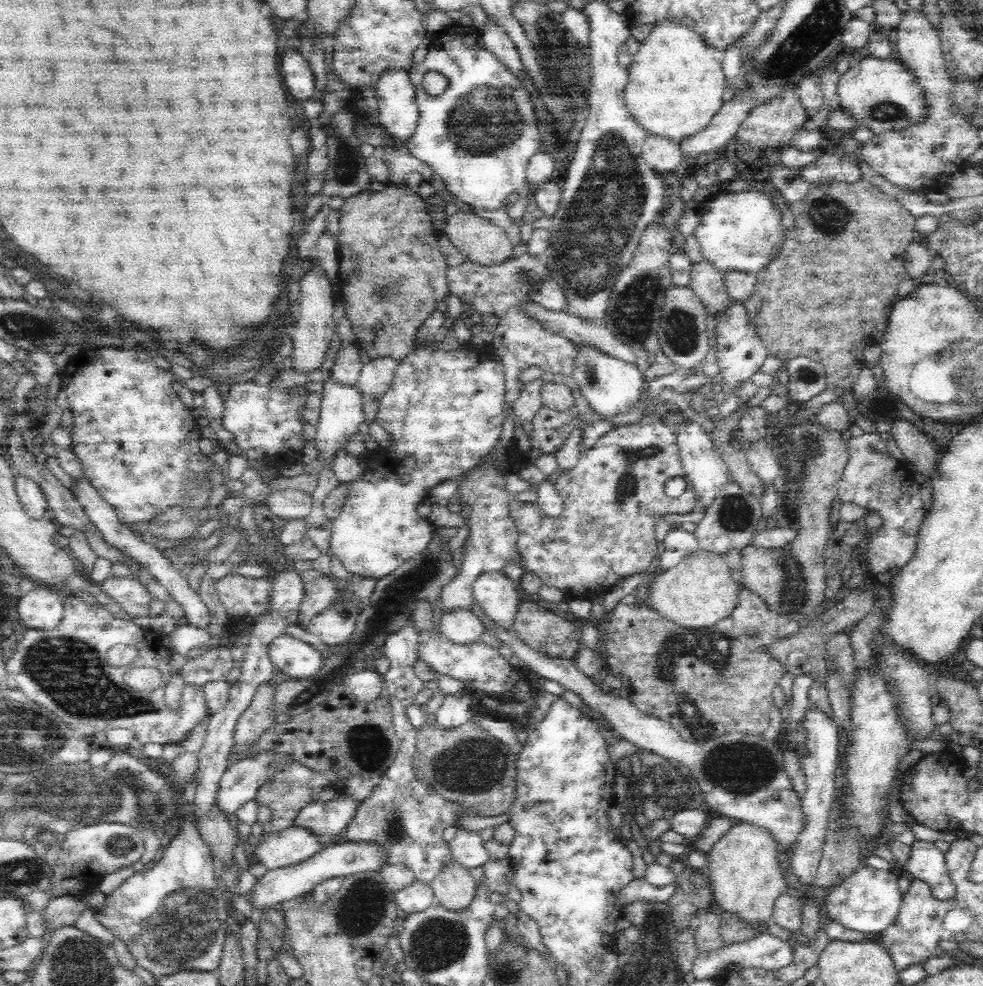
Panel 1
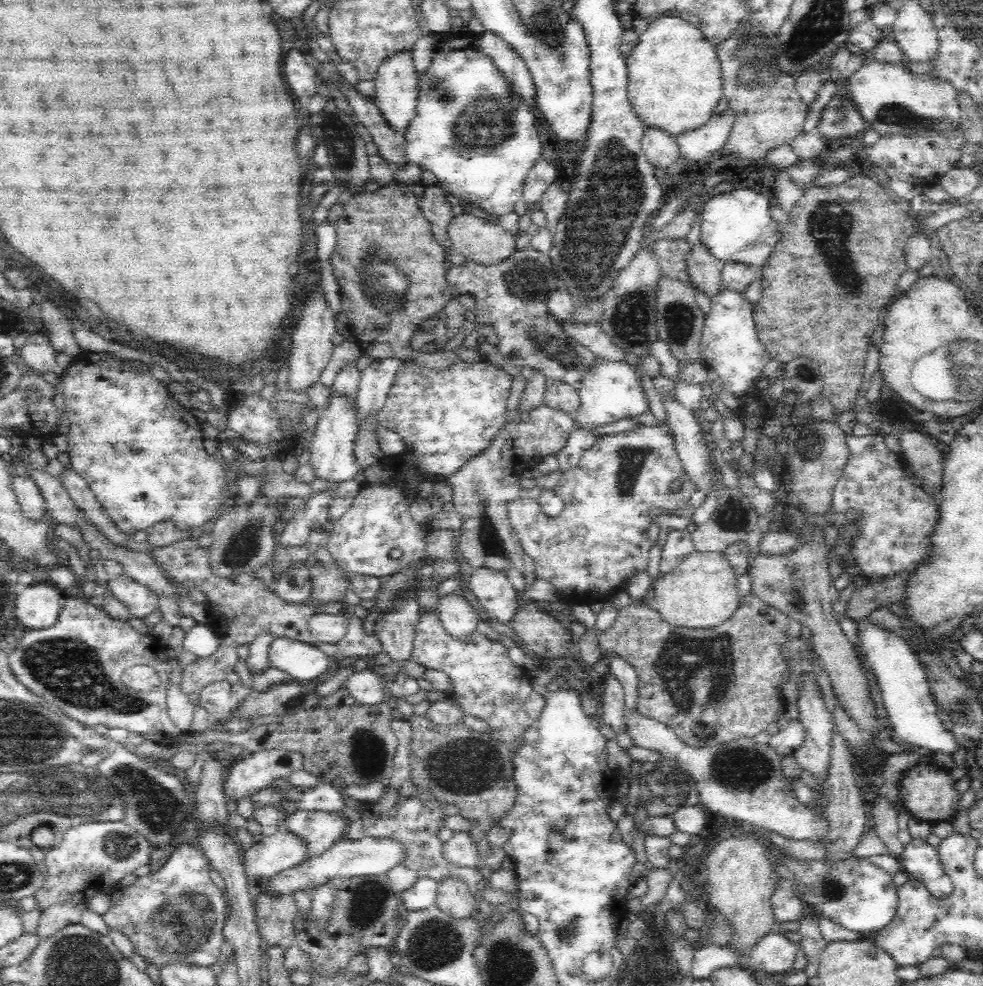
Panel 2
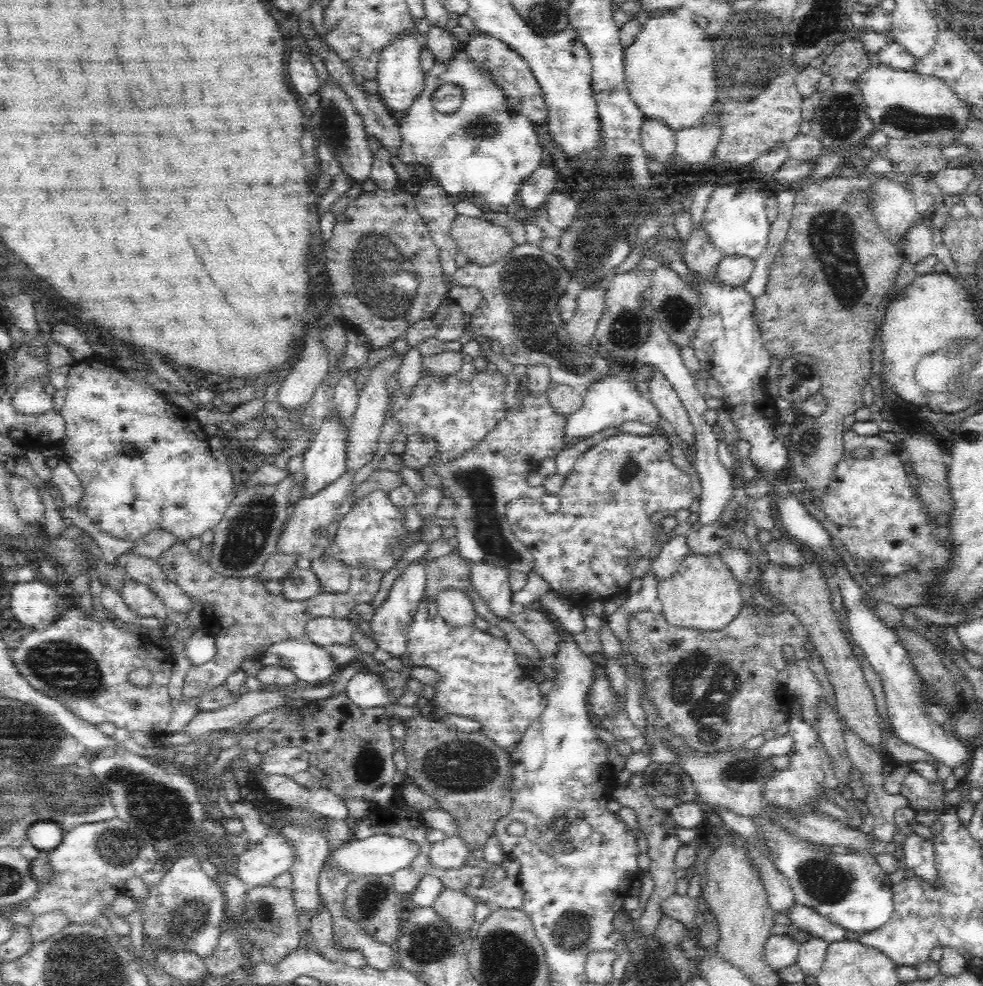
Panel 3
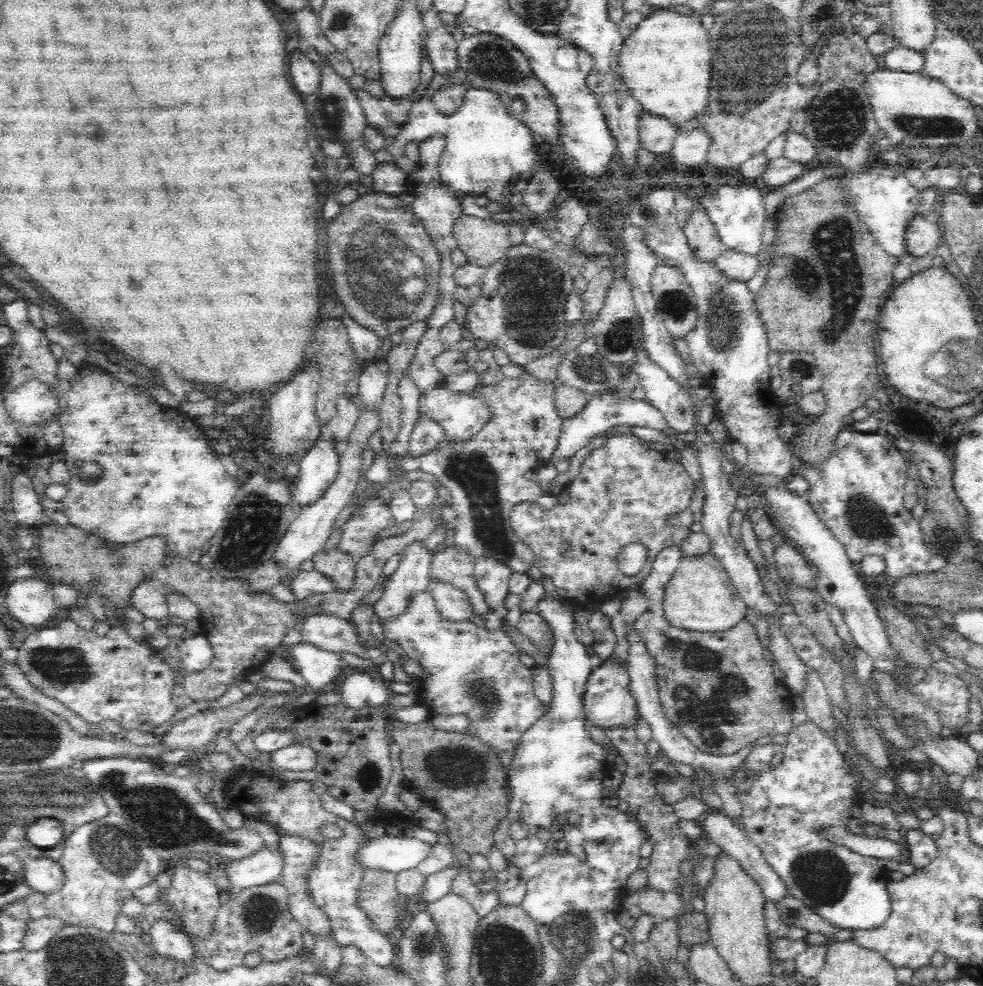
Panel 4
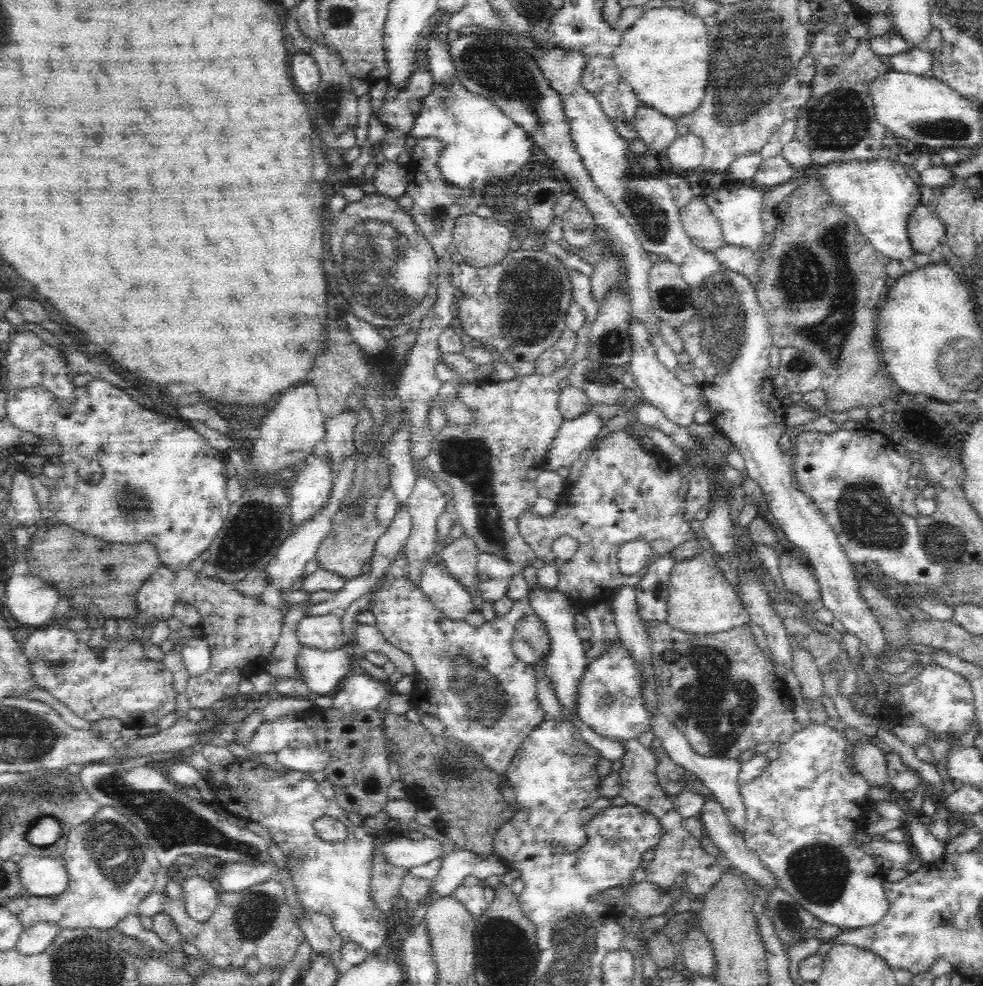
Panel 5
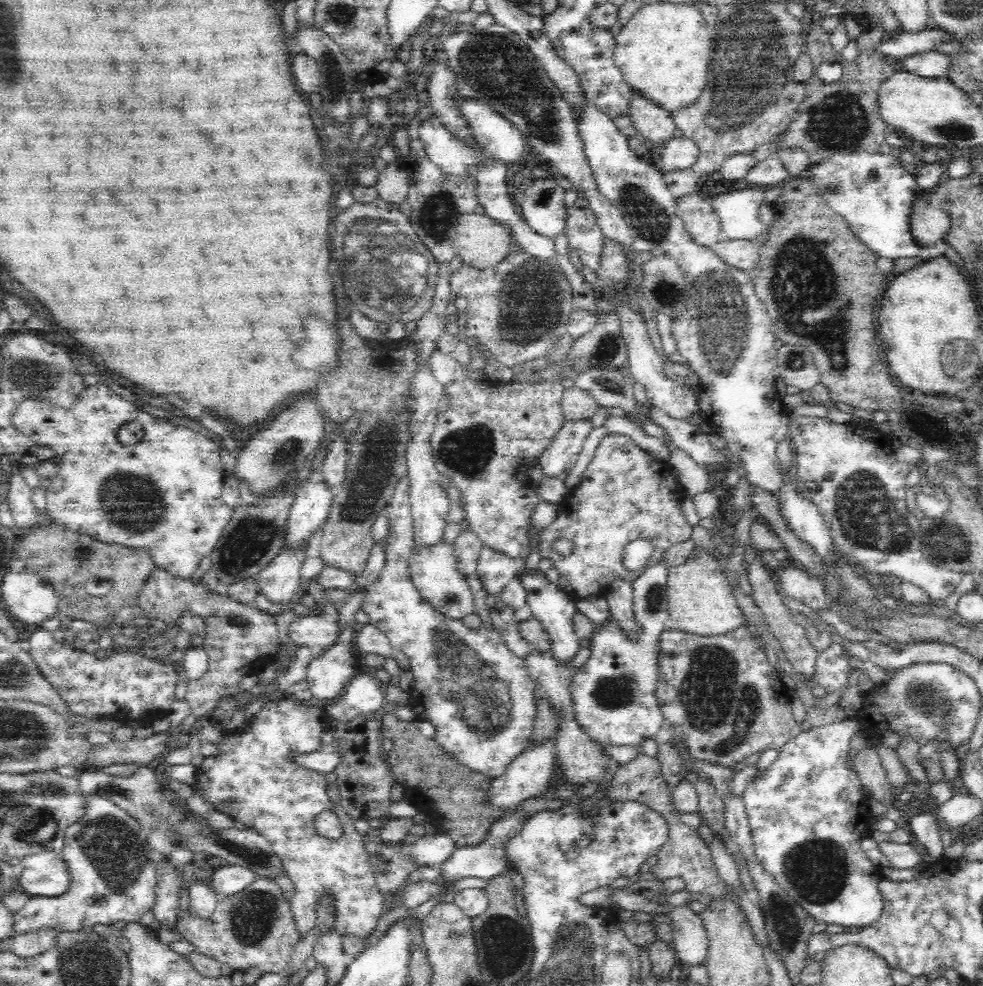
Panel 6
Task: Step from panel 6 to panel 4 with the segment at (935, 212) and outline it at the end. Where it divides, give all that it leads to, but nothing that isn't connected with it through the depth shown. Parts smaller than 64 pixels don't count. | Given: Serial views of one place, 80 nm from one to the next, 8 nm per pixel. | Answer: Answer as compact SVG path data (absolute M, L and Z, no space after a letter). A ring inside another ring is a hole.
M917 211L905 232L907 251L913 257L931 254L936 245L942 242L940 221L930 222L923 214Z

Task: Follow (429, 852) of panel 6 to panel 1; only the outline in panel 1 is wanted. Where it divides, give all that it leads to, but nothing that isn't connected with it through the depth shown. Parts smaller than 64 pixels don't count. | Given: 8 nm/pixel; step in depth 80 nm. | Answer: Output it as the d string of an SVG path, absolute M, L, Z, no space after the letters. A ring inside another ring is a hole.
M344 840L337 841L333 846L318 851L308 861L290 866L288 868L266 872L262 878L258 879L258 884L254 886L252 898L254 906L258 909L278 904L278 902L286 902L287 900L309 894L311 890L330 880L332 878L350 878L354 874L362 874L364 872L381 873L386 866L390 866L390 856L388 849L374 845L365 841L346 842Z

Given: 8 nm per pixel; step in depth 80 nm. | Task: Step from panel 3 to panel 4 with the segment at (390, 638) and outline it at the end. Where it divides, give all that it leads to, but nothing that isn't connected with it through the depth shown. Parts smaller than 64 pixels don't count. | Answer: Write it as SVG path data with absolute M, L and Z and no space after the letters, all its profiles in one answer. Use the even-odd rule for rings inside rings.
M411 540L399 553L398 568L386 580L383 596L372 608L381 622L402 614L414 594L426 591L435 550L428 549L425 540Z

